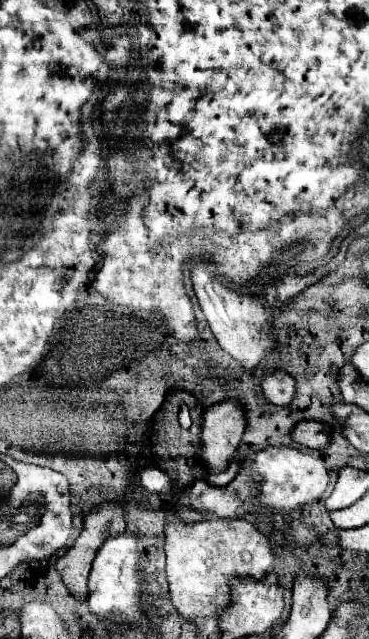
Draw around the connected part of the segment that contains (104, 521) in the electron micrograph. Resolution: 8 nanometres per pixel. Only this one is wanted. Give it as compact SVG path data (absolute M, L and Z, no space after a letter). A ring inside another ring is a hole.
M102 505L86 517L86 525L84 525L80 537L76 539L76 543L68 551L64 551L64 555L56 561L56 571L62 577L66 589L70 591L72 597L76 597L78 601L86 599L86 595L88 595L88 575L90 575L92 561L94 561L98 549L102 547L104 539L108 539L110 533L122 533L124 529L126 529L124 509L120 505Z

